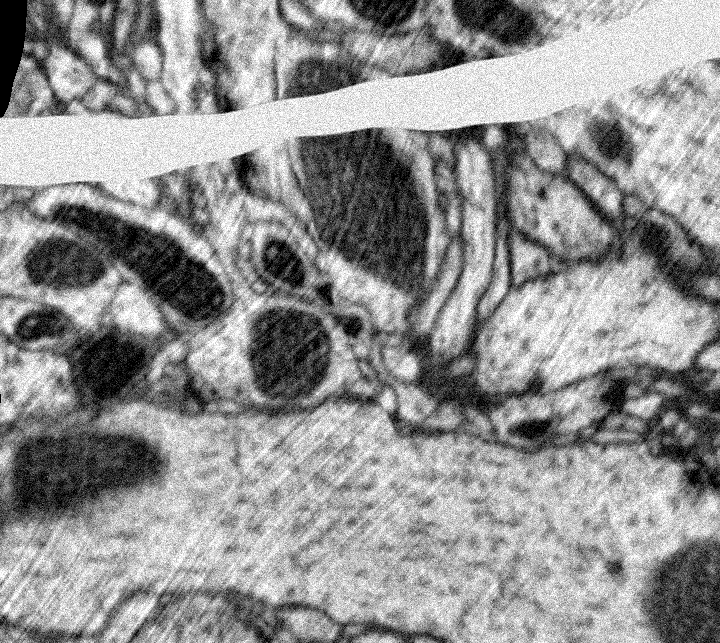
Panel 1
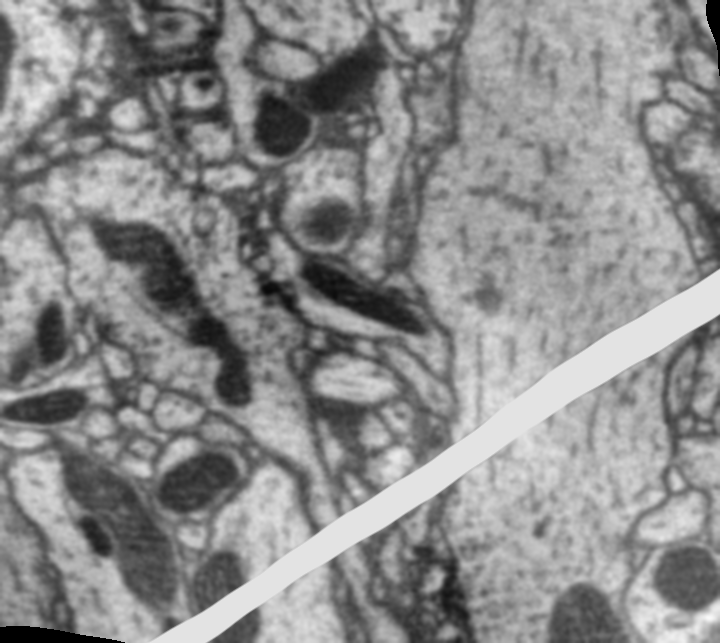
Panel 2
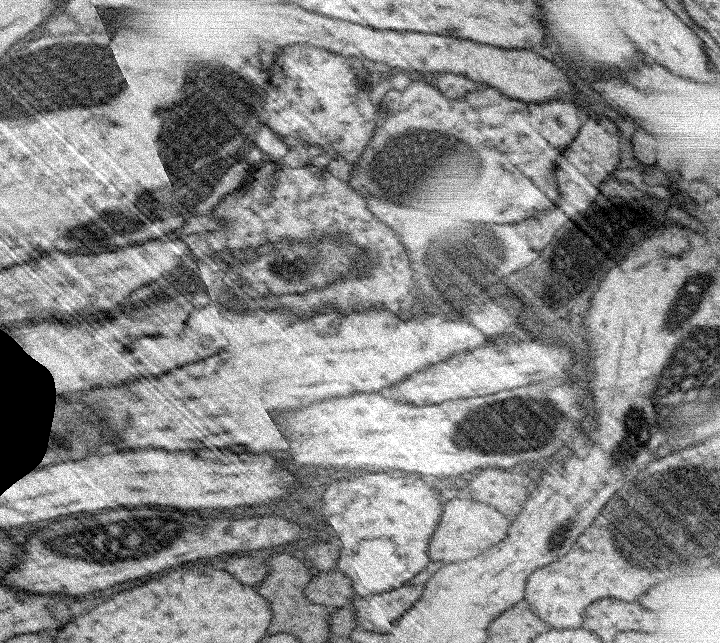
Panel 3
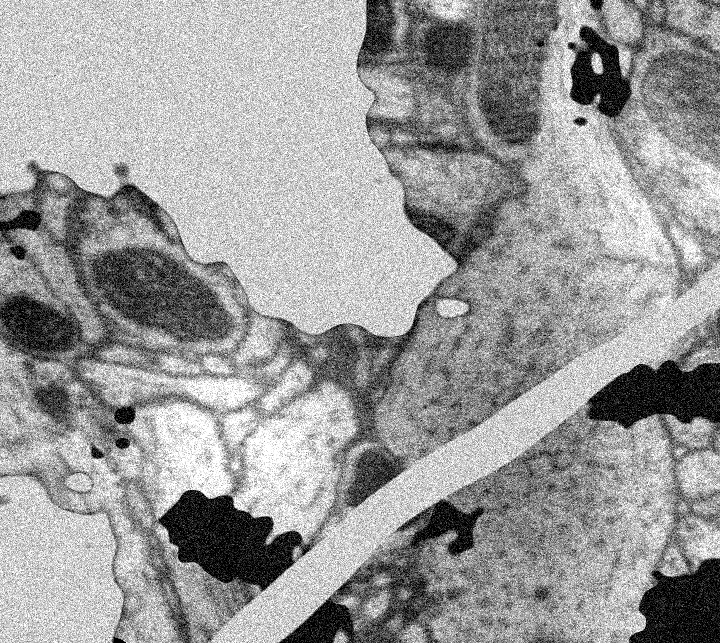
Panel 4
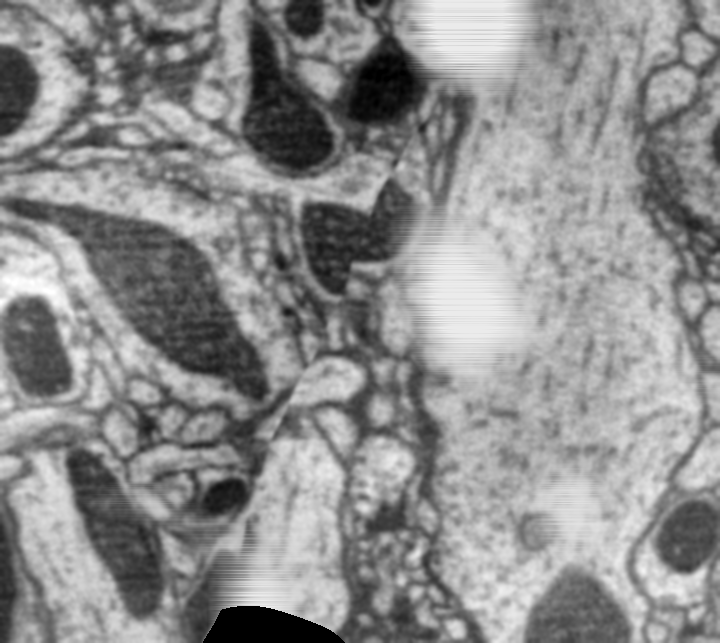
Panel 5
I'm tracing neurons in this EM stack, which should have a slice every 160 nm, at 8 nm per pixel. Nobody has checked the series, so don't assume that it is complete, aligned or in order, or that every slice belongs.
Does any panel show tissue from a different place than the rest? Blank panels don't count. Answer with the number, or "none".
3

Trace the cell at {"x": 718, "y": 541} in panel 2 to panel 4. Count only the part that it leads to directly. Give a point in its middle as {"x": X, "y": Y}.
{"x": 690, "y": 430}

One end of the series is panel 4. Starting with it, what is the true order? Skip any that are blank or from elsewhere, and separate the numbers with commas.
4, 1, 5, 2

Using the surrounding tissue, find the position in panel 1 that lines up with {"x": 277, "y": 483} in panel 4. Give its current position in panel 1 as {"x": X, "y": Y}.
{"x": 555, "y": 331}

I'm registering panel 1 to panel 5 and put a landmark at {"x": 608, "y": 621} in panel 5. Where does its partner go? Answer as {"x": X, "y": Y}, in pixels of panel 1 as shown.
{"x": 657, "y": 640}

